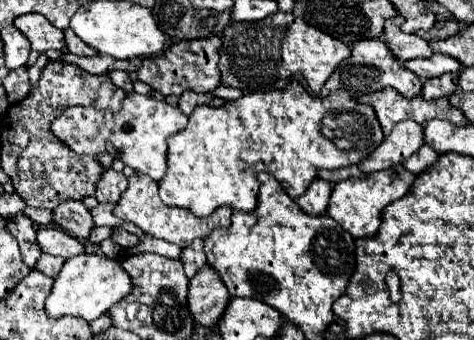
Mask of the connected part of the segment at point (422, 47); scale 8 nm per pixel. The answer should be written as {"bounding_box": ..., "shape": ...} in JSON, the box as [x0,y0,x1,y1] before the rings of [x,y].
{"bounding_box":[382,16,432,62],"shape":[[[394,16],[394,18],[386,20],[384,34],[382,34],[382,40],[386,42],[386,46],[390,48],[390,52],[396,60],[406,62],[406,60],[414,60],[414,58],[432,56],[432,50],[424,38],[420,38],[416,34],[402,34],[400,26],[402,26],[402,16]]]}

